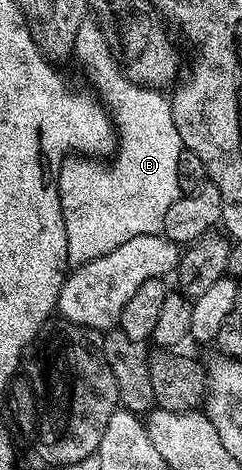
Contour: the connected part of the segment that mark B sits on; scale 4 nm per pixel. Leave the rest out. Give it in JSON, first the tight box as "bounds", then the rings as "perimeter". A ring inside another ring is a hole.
{"bounds":[56,18,183,268],"perimeter":[[[85,18],[83,25],[79,25],[76,41],[75,59],[81,62],[86,77],[93,82],[92,90],[112,118],[117,132],[117,150],[110,167],[104,167],[101,164],[104,162],[89,157],[69,157],[61,164],[61,170],[56,172],[57,201],[63,225],[67,229],[70,268],[82,267],[87,261],[95,261],[95,257],[103,257],[103,253],[111,253],[111,249],[119,249],[119,245],[131,241],[131,237],[158,234],[163,217],[167,217],[167,209],[171,209],[171,205],[175,205],[175,201],[183,194],[179,189],[179,157],[183,148],[179,129],[175,129],[170,96],[164,90],[136,83],[125,74],[125,68],[117,60],[117,54],[96,18]]]}

